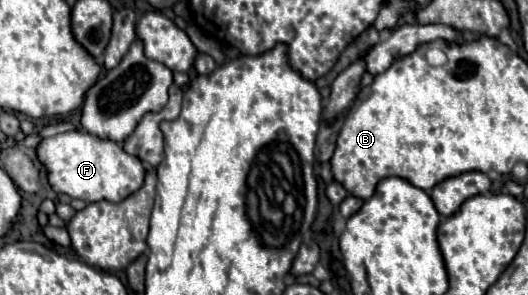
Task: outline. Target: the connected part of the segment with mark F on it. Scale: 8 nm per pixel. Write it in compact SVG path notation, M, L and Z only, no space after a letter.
M81 129L41 139L37 145L37 159L45 167L47 181L55 193L65 193L87 203L103 199L123 201L127 195L135 193L145 179L145 167L135 155L125 153L123 147L113 141L97 139Z

